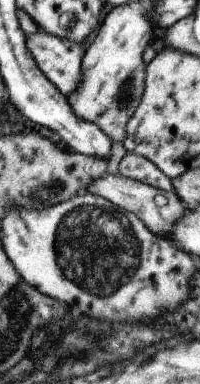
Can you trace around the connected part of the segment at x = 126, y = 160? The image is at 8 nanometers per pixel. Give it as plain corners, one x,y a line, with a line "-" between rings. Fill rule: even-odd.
127,151
120,159
119,172
125,178
136,180
165,192
174,192
173,181
148,158

